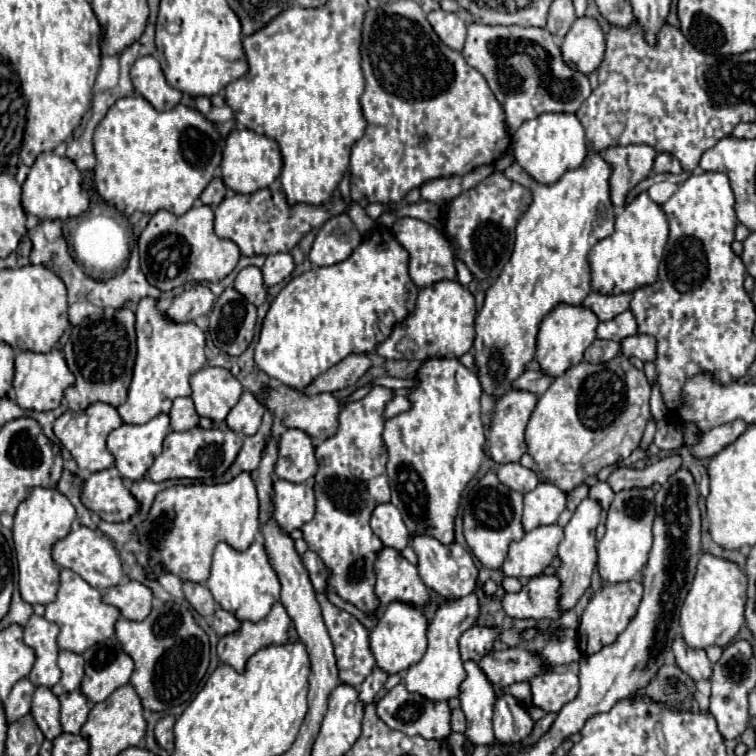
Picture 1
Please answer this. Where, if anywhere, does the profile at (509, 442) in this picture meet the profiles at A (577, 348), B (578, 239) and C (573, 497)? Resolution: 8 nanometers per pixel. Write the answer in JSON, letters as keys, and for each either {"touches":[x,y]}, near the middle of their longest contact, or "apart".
{"A":"apart","B":{"touches":[502,395]},"C":"apart"}

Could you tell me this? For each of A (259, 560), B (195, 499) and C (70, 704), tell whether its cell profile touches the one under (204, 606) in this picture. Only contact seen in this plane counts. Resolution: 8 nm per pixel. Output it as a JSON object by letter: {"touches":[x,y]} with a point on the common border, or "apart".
{"A":{"touches":[211,594]},"B":{"touches":[194,582]},"C":"apart"}

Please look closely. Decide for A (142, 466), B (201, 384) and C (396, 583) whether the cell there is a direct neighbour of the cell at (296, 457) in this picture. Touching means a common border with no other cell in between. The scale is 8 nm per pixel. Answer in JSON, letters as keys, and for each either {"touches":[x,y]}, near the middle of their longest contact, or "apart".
{"A":"apart","B":"apart","C":"apart"}

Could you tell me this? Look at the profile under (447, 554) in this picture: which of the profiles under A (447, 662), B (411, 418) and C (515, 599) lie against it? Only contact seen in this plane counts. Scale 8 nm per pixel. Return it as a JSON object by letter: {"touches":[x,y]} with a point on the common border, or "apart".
{"A":{"touches":[459,597]},"B":{"touches":[434,537]},"C":"apart"}

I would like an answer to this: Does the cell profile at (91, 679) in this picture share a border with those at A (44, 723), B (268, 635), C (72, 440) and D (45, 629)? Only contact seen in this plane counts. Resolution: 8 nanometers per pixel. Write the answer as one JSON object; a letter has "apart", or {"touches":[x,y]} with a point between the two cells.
{"A":"apart","B":"apart","C":"apart","D":"apart"}

